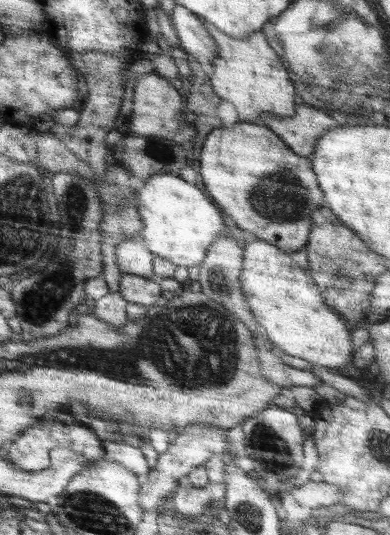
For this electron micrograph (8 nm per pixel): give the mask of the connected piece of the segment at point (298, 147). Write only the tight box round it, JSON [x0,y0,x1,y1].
[259,103,343,157]

